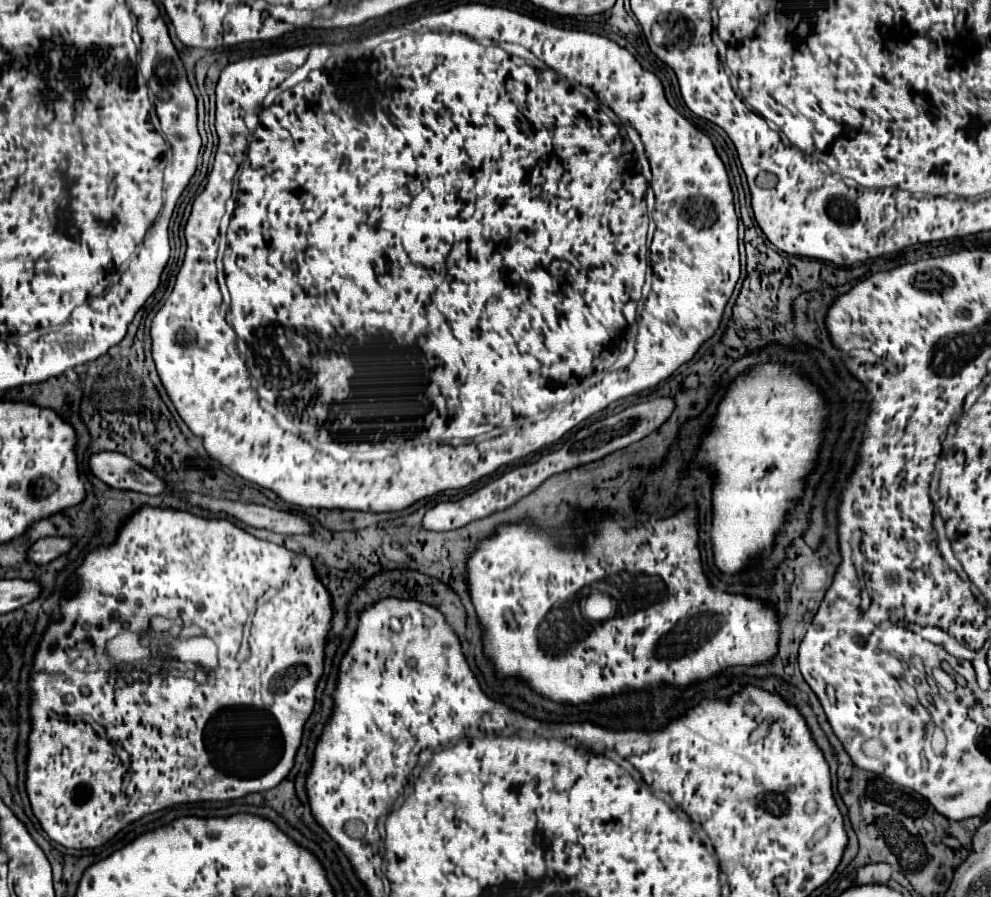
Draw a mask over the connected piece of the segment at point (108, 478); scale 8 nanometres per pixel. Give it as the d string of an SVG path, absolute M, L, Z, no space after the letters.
M96 452L88 460L90 470L96 478L106 482L112 488L126 488L144 494L162 494L164 484L152 472L136 464L118 452Z

